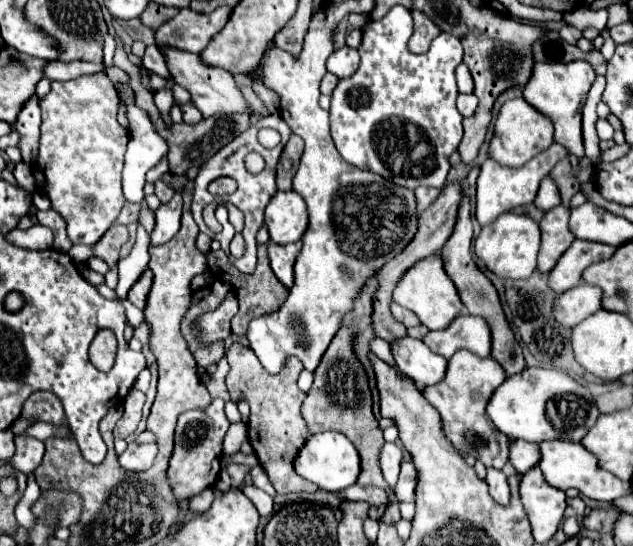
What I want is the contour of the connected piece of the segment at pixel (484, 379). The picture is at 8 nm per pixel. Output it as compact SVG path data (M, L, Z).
M456 351L452 359L448 359L446 375L440 383L424 387L422 395L438 409L442 417L444 437L452 443L452 447L460 455L472 455L476 451L476 459L484 463L484 467L502 469L508 461L508 439L494 427L490 417L486 415L486 403L494 389L506 379L504 369L492 357L480 359L468 351Z

